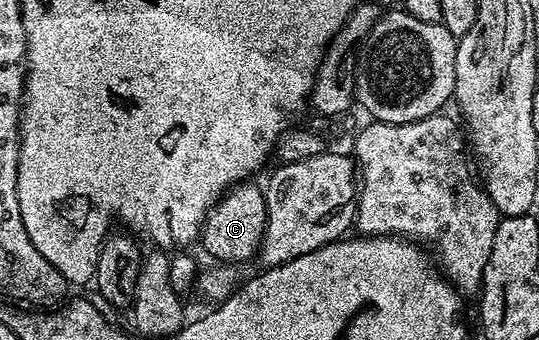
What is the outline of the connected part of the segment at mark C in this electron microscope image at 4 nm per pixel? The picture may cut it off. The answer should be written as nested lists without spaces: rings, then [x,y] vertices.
[[[241,183],[229,190],[212,210],[205,217],[205,223],[201,227],[201,235],[199,245],[202,245],[211,256],[214,257],[214,262],[224,263],[230,267],[241,267],[244,261],[249,261],[258,256],[261,248],[261,240],[263,239],[263,231],[267,221],[267,213],[265,207],[265,191],[260,184]]]

